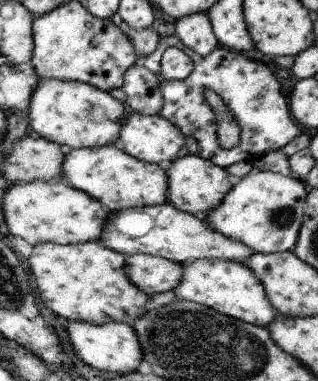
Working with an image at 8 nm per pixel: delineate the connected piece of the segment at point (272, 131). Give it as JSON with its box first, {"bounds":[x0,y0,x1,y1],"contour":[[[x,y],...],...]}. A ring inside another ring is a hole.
{"bounds":[140,35,302,169],"contour":[[[175,35],[160,37],[158,48],[150,56],[143,58],[140,64],[150,72],[160,74],[162,55],[167,48],[172,47],[188,54],[193,60],[194,68],[184,80],[164,80],[164,78],[160,80],[160,90],[164,98],[160,115],[184,134],[187,154],[205,158],[227,169],[232,164],[242,161],[253,163],[267,152],[281,150],[302,133],[284,99],[285,96],[280,93],[280,82],[266,65],[266,59],[258,54],[236,52],[221,45],[216,46],[208,56],[200,56]],[[206,90],[212,90],[222,98],[240,126],[240,142],[230,150],[220,146],[218,124],[214,110],[204,96]]]}

